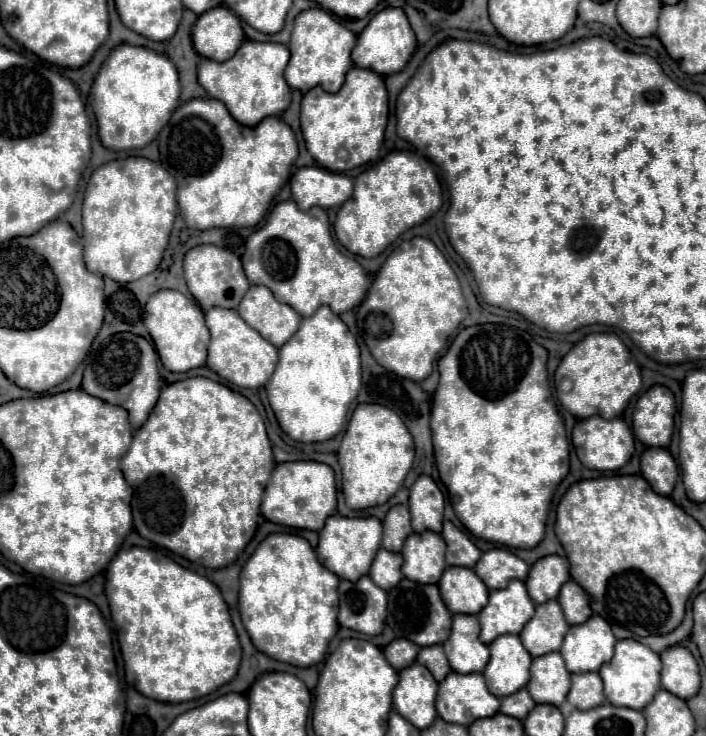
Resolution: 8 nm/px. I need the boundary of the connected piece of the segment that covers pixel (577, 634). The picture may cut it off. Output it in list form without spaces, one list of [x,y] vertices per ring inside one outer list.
[[[592,615],[590,621],[568,629],[562,643],[562,657],[570,673],[598,671],[610,661],[616,637],[606,619]]]

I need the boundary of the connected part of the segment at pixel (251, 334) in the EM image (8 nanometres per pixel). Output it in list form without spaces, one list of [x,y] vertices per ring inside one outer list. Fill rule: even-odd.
[[[212,307],[206,311],[206,327],[212,335],[206,363],[212,371],[244,389],[258,389],[270,379],[270,373],[274,373],[274,365],[278,363],[278,349],[262,339],[256,329],[246,325],[246,321],[234,309]]]

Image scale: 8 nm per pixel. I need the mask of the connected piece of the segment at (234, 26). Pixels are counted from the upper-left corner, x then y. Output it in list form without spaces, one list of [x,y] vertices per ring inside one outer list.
[[[224,5],[202,13],[192,29],[194,49],[212,61],[230,59],[242,41],[240,19]]]

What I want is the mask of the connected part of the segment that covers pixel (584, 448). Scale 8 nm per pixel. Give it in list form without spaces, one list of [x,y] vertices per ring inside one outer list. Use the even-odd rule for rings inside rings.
[[[588,417],[576,423],[572,431],[572,445],[576,449],[578,459],[596,471],[616,471],[620,469],[634,453],[634,435],[630,427],[622,419],[604,419],[604,417]]]

